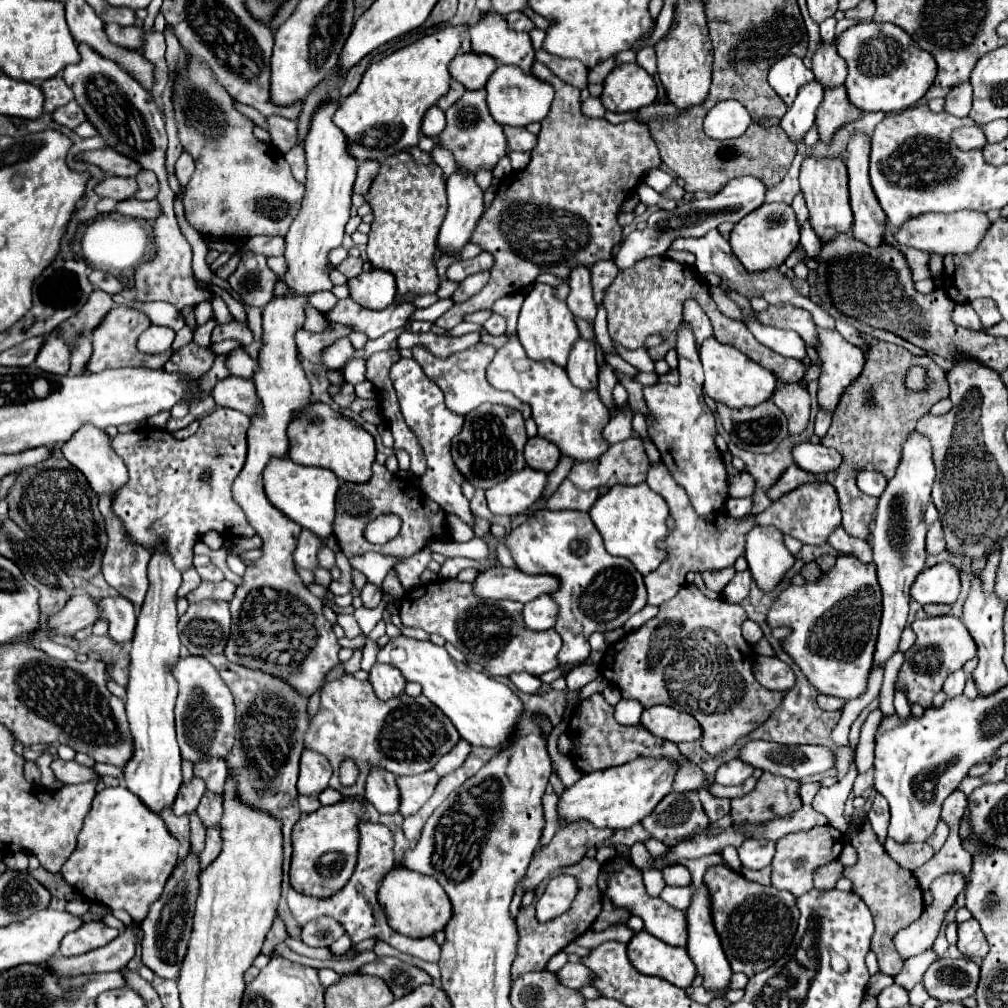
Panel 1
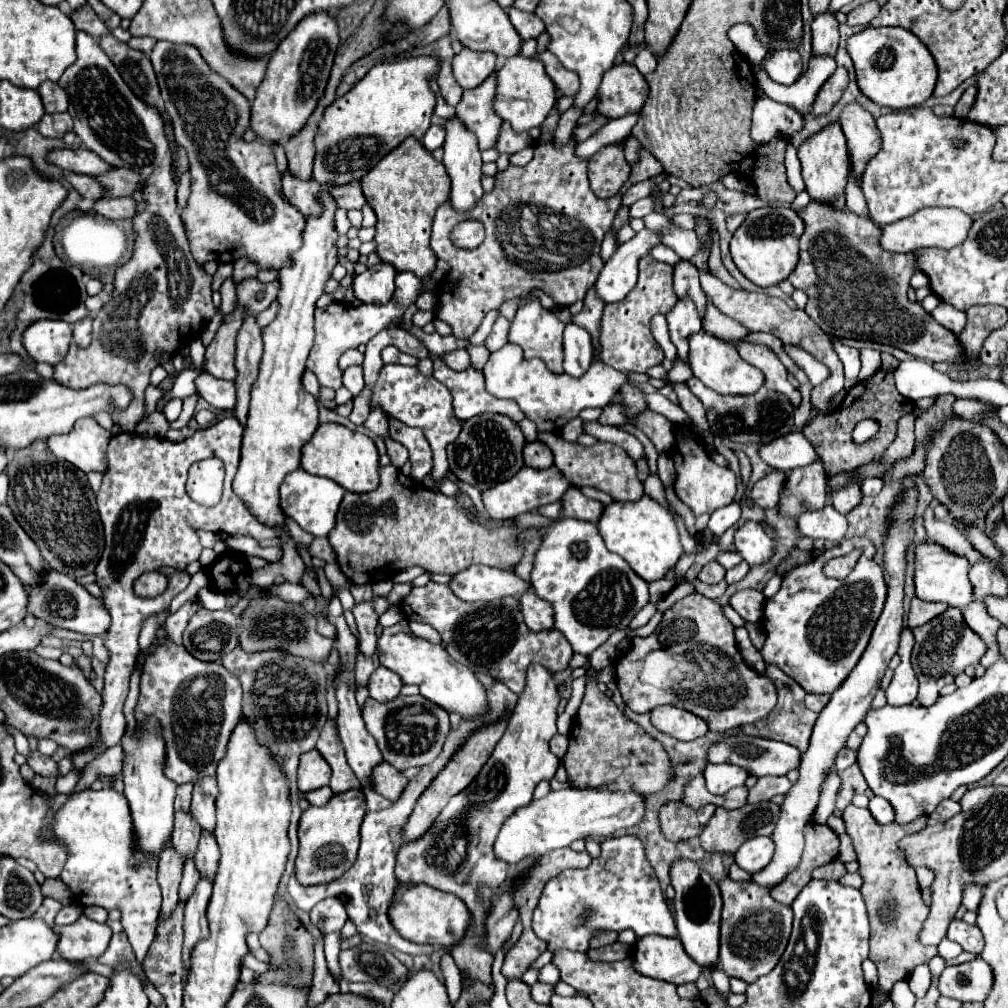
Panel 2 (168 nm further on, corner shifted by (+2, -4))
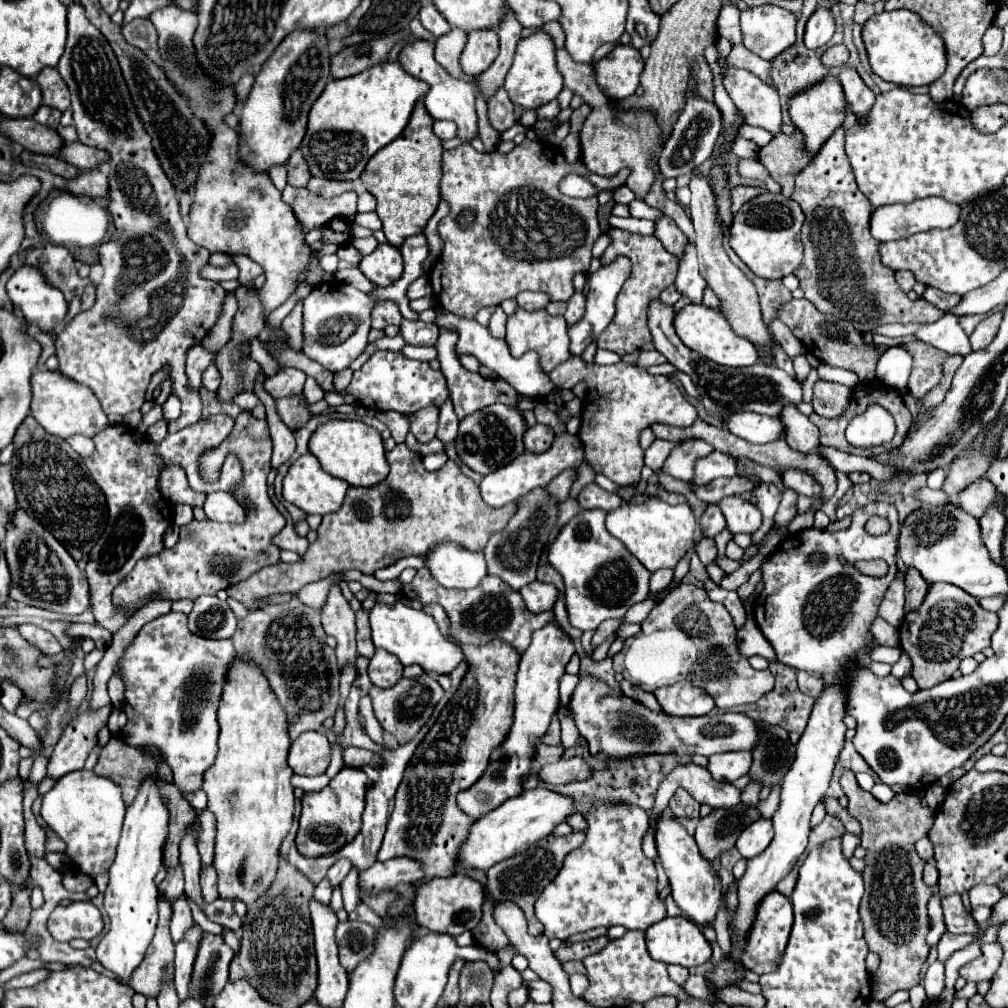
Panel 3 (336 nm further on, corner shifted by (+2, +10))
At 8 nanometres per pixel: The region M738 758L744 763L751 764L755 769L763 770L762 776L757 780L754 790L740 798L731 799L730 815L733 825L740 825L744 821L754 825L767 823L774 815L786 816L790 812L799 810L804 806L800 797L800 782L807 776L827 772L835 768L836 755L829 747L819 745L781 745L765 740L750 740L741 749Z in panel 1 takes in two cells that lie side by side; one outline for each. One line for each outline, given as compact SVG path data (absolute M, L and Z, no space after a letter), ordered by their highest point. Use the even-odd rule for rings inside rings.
M750 740L741 749L738 758L744 763L751 764L751 767L769 772L784 778L792 780L803 780L813 774L827 772L835 768L836 755L829 747L820 747L819 745L781 745L776 742L767 742L765 740Z
M763 771L754 790L731 799L733 825L744 821L754 825L767 823L774 815L786 816L804 806L800 797L800 782Z

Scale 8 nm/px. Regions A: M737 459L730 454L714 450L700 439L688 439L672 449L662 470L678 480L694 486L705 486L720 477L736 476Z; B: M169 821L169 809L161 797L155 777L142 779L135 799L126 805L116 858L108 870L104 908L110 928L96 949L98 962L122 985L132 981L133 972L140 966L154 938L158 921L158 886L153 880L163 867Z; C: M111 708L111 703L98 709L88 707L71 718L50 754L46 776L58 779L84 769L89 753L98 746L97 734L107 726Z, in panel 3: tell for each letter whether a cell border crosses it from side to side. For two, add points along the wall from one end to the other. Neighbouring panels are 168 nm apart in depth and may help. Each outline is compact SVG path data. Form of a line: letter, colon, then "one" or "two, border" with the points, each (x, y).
A: two, border (714, 450), (699, 457), (694, 462), (693, 475), (690, 481)
B: one
C: one

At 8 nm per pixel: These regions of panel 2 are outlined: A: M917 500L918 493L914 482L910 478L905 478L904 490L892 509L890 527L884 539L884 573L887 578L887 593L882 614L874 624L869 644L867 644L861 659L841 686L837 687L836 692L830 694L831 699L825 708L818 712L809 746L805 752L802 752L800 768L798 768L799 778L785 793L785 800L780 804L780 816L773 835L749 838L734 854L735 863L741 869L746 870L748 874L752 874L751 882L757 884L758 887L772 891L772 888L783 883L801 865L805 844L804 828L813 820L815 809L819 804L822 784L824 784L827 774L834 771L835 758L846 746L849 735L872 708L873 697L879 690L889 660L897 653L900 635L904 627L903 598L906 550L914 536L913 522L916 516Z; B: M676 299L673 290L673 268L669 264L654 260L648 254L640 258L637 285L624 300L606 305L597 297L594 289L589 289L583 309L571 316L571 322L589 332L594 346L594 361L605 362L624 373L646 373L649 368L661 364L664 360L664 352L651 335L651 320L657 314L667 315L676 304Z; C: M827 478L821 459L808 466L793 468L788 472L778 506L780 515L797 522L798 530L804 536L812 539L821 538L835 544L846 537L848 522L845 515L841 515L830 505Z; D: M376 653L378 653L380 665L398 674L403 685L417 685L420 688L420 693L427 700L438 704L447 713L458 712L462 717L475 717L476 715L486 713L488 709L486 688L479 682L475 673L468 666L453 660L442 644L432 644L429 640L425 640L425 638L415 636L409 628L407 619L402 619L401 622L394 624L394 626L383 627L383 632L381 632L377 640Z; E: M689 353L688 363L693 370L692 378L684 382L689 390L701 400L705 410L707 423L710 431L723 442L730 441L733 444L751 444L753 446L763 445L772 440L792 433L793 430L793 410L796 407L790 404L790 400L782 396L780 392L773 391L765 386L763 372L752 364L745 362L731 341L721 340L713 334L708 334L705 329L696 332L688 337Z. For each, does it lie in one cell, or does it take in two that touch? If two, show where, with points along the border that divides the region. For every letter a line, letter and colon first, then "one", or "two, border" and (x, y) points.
A: two, border (771, 837), (774, 844), (772, 857), (759, 871), (752, 874)
B: two, border (606, 305), (600, 316), (597, 334), (599, 360)
C: two, border (829, 503), (820, 508), (804, 511), (797, 518), (797, 521)
D: one
E: two, border (693, 376), (706, 387), (710, 387), (722, 394), (751, 394), (761, 385), (764, 385)

